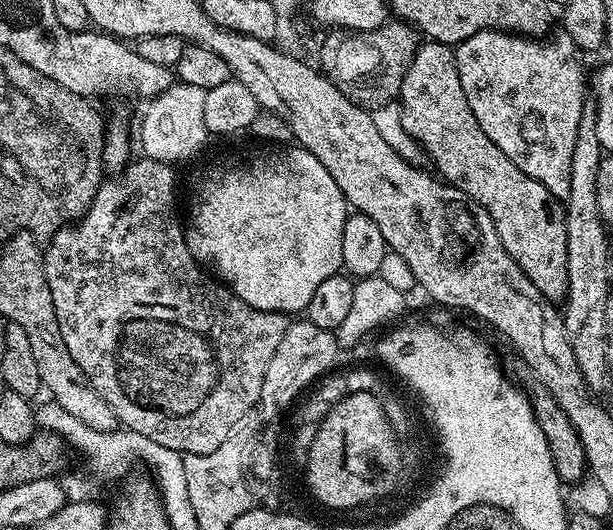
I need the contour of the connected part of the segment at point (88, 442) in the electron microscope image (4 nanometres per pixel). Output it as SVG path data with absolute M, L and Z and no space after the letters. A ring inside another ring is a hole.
M47 401L42 407L40 405L37 408L36 421L45 432L56 434L66 442L71 450L76 449L88 460L86 469L92 474L76 475L68 471L59 478L67 501L90 502L95 500L108 481L116 481L127 473L128 459L146 463L146 453L138 453L138 449L134 449L134 445L138 445L138 437L142 436L139 432L125 427L118 427L108 432L98 431L96 428L88 427L86 423L81 423L80 419L64 411L59 404L53 401Z

